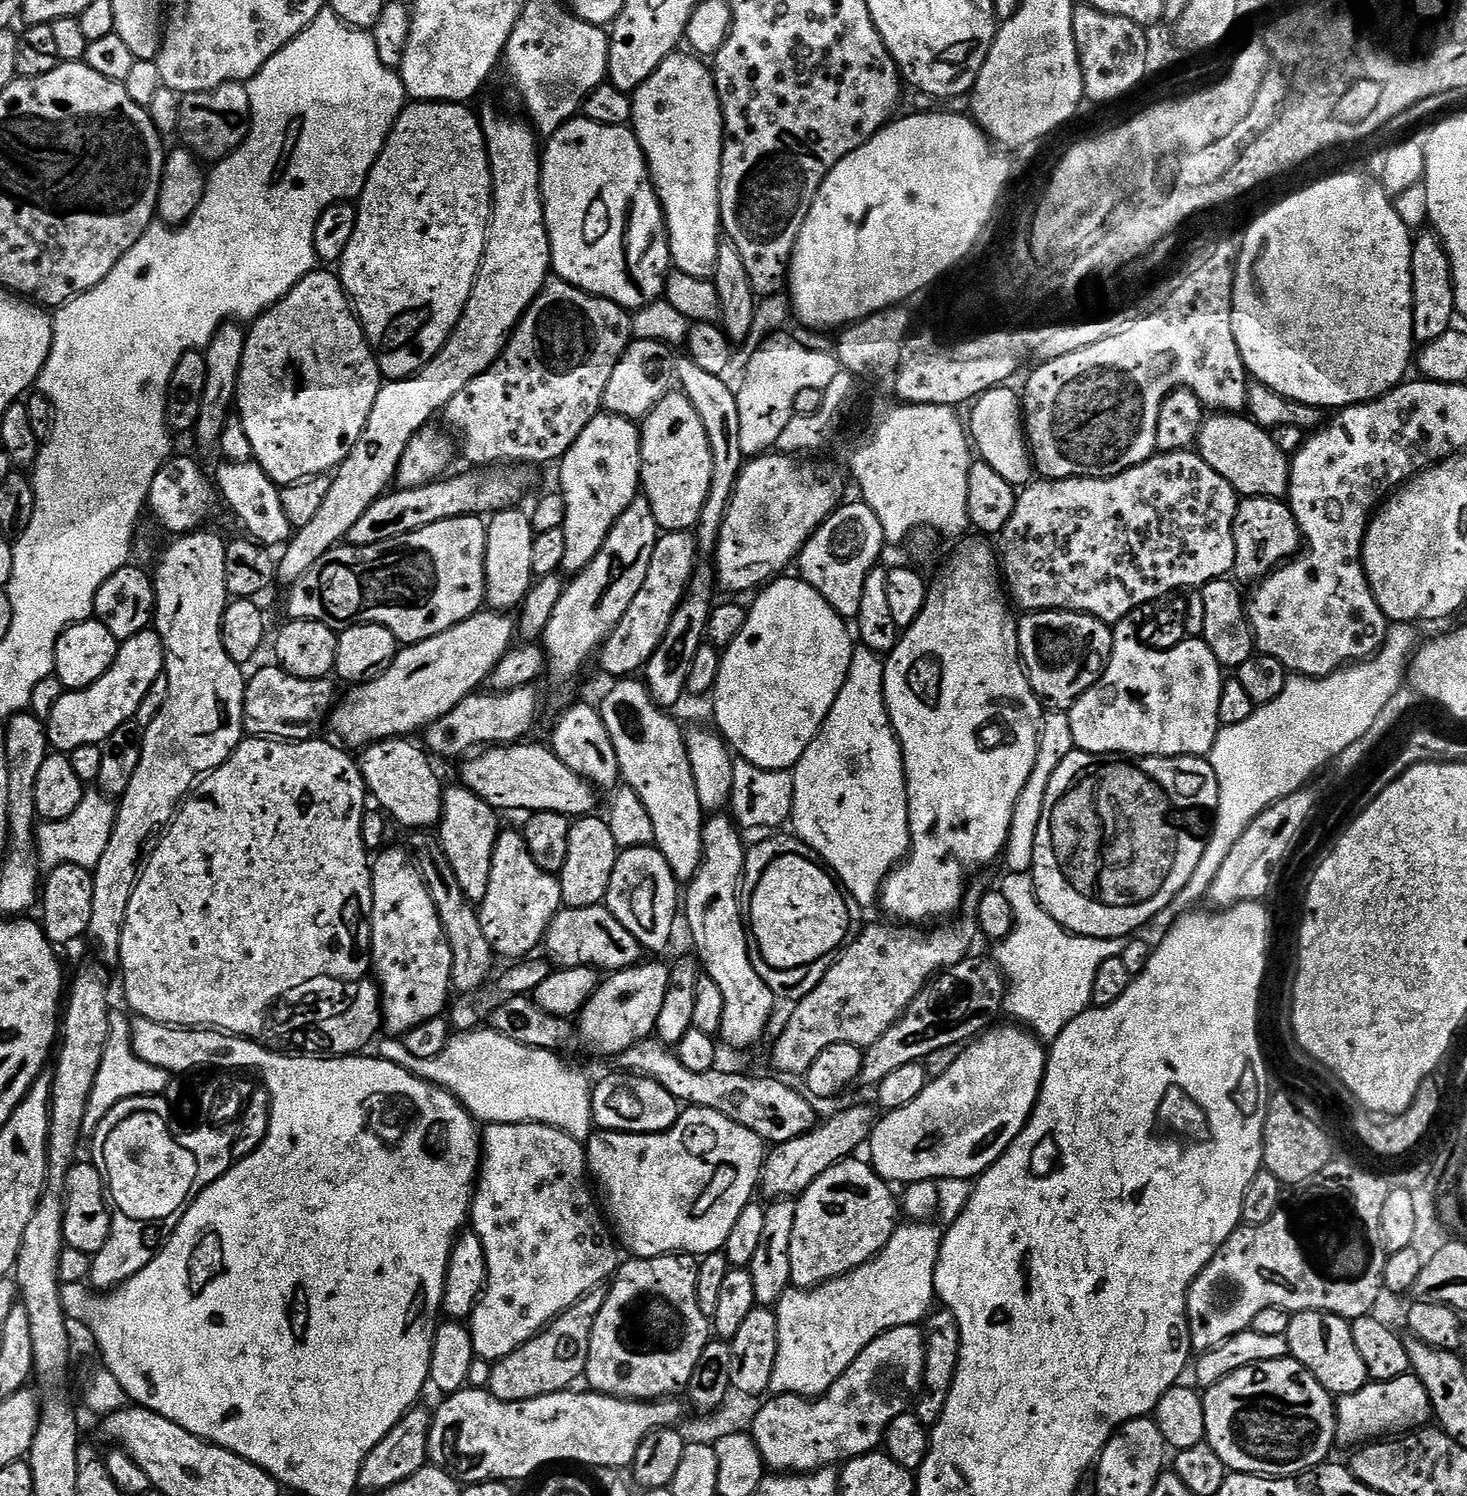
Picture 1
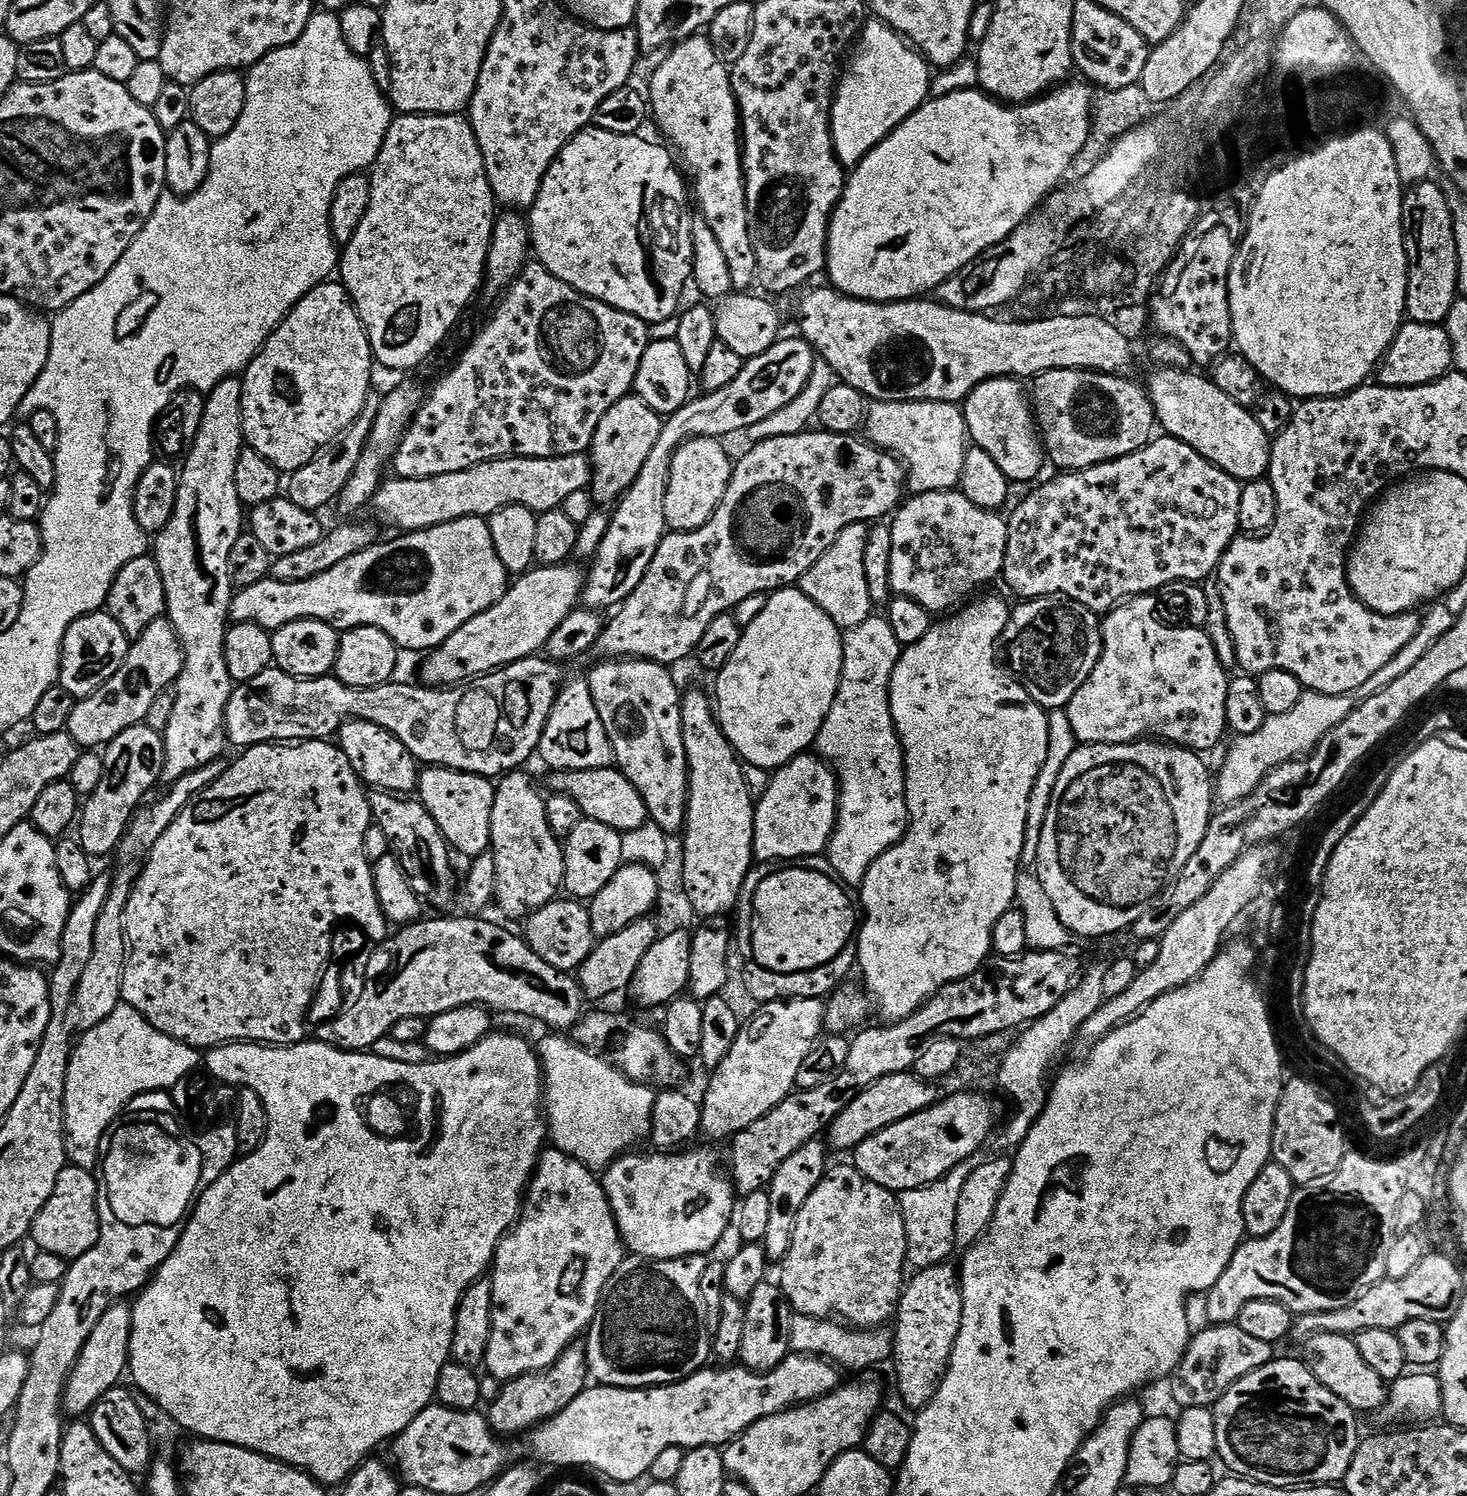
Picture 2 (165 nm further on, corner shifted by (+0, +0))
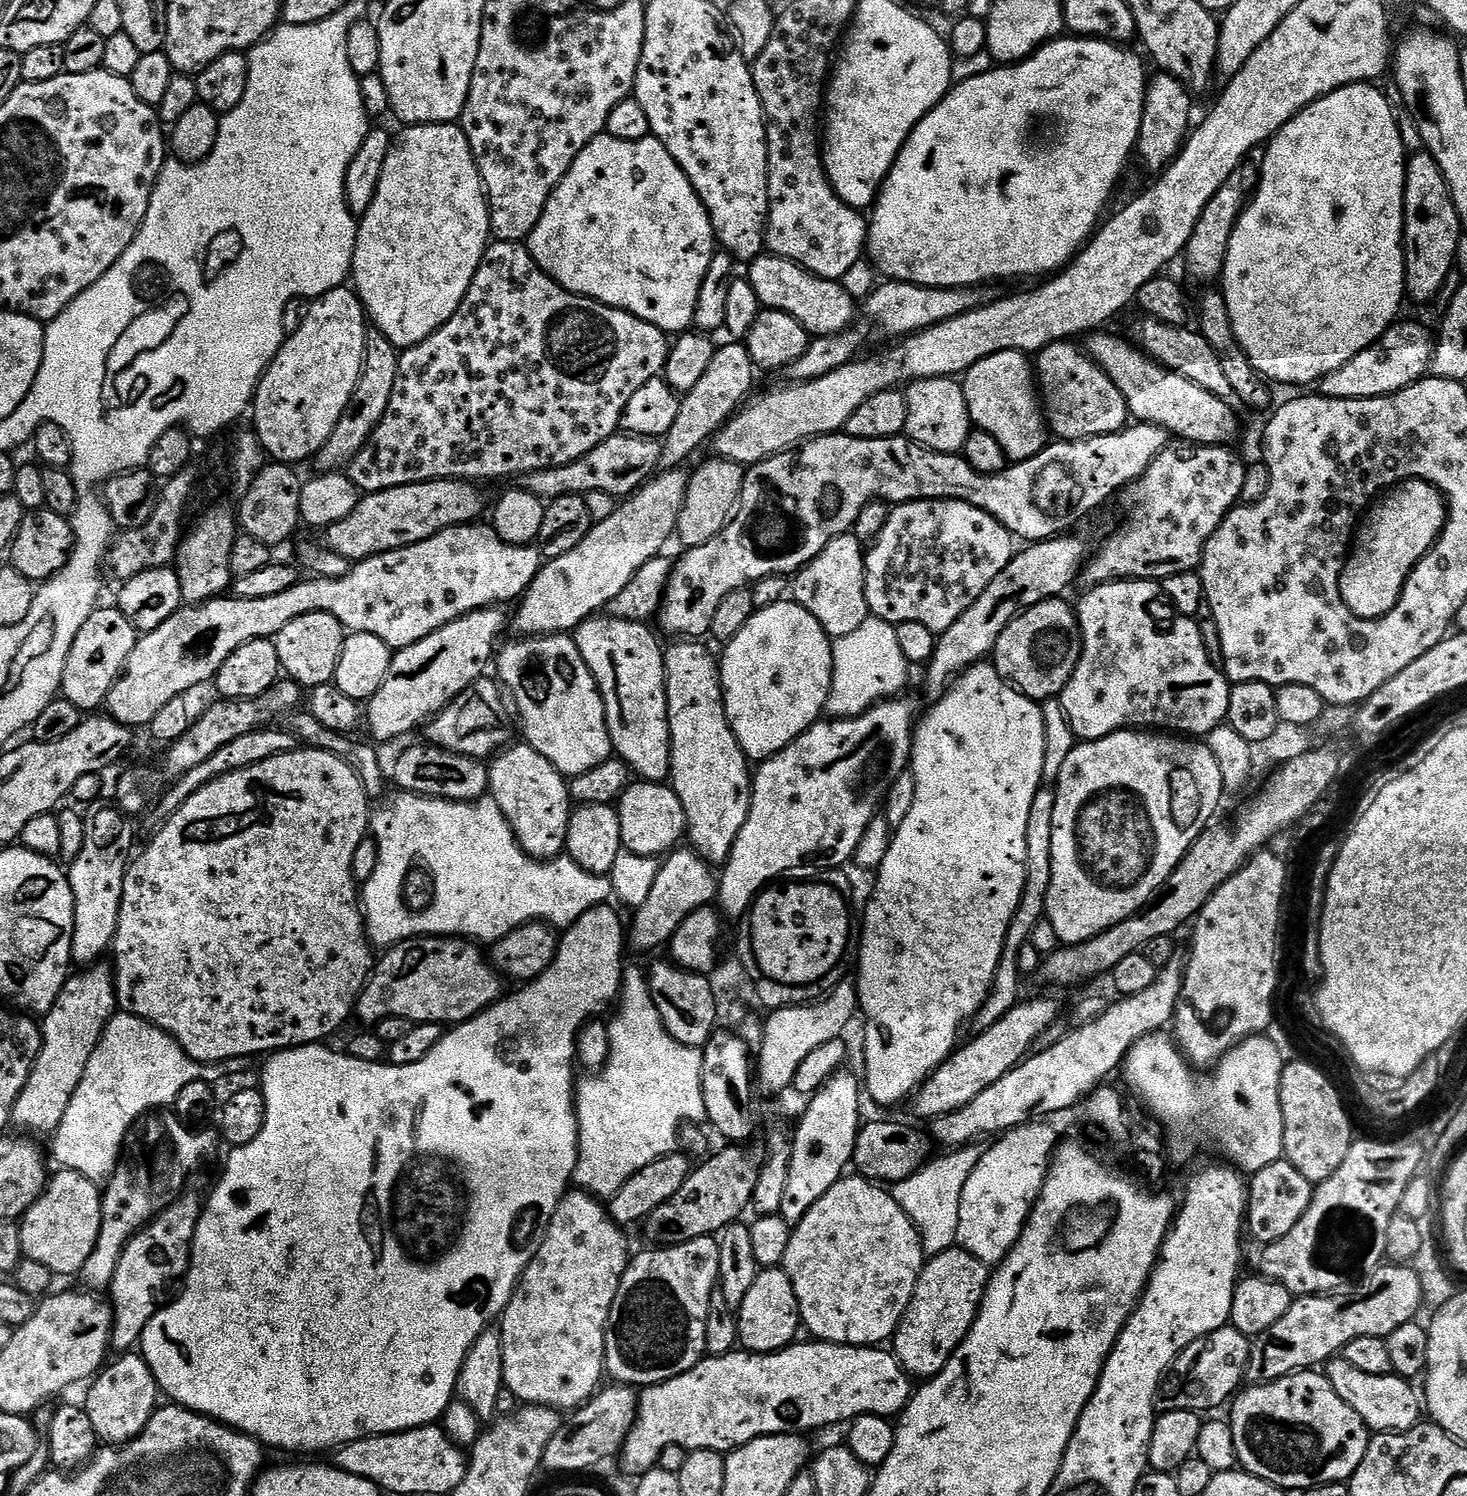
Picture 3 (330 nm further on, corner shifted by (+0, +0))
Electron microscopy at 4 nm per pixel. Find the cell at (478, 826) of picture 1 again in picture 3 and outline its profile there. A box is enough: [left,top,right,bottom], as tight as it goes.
[390,746,488,800]

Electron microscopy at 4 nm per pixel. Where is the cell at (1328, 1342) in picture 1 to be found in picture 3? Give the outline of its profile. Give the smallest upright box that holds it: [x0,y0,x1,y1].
[1326,1358,1422,1433]

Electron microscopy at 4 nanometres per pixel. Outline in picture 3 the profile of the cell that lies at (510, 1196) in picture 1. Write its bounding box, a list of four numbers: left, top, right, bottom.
[498,1190,630,1414]

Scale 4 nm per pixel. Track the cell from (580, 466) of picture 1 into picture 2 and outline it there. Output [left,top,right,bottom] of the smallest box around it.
[590,395,664,505]

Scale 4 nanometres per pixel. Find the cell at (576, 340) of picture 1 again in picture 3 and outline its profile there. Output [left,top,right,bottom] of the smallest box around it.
[346,240,669,494]

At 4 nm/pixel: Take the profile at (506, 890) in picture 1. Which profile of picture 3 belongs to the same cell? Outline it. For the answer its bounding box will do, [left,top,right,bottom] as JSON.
[488,742,574,860]

